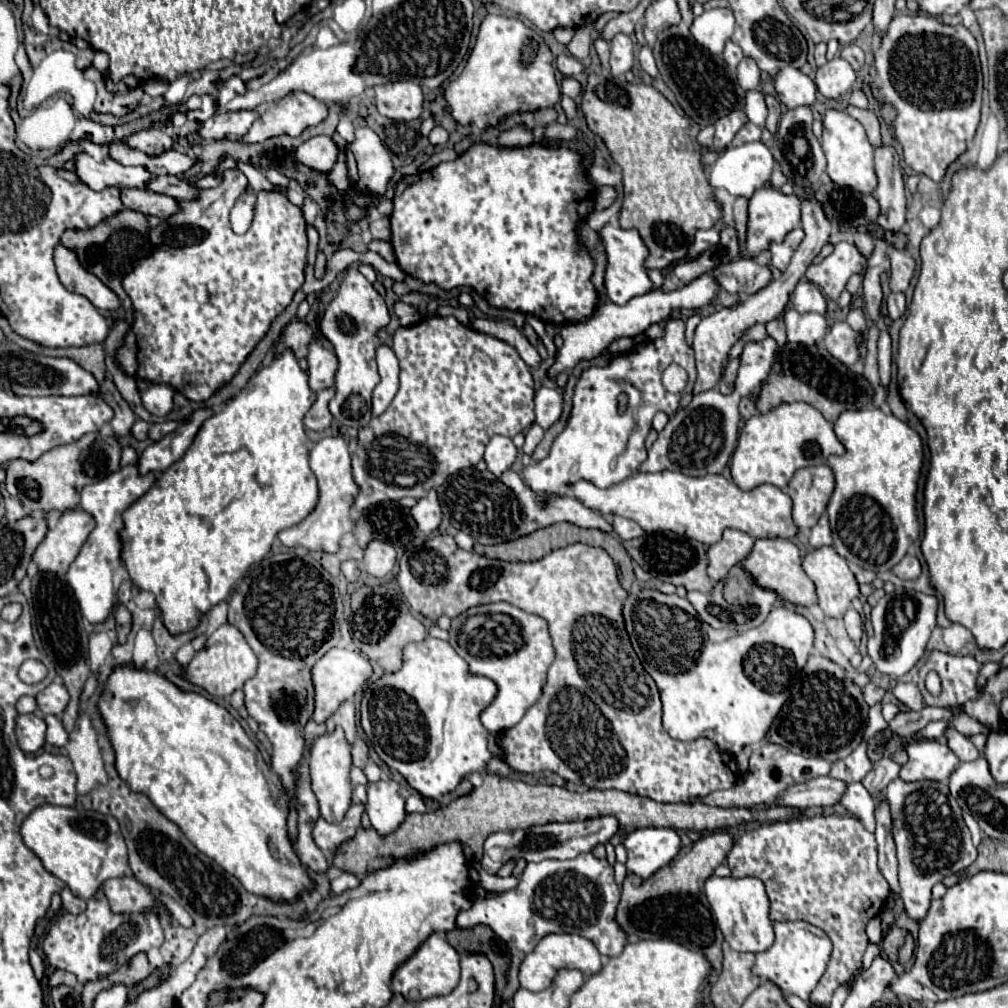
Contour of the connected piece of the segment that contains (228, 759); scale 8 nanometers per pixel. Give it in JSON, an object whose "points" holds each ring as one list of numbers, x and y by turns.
{"points":[[123,663,123,665,117,665,113,667,105,687,103,687,103,693,99,695,99,701,97,701,97,709,101,713,101,719,105,723,105,729,107,729,107,737,115,749,115,767,117,767,117,773,119,777,137,793,143,793,151,799,151,803,167,817,171,819,173,823,179,825,179,829,185,833,185,837,201,851,205,853,207,857,211,857,217,865,221,865,227,873,235,875,239,879,239,883,255,893,255,895,265,895,265,897,271,897,273,901,293,901,297,899,299,891,303,889,311,889,311,879,307,877,307,871,301,867,299,863,299,857,293,849,293,843,289,841,287,837,287,801,289,797,285,795,283,791,283,785,279,781,277,775,271,773,271,769,267,767,267,763,263,761,257,745,247,737,245,729,239,725,239,721,221,705,217,705,215,701,211,699,205,699,203,695,195,693,195,691,183,691,179,689,177,685,173,685,167,677,163,677,161,673,155,673,155,671,149,671,145,667,135,667,133,663]]}

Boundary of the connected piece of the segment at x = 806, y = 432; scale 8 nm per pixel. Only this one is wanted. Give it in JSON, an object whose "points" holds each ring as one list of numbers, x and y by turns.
{"points":[[781,403,769,413,747,419,731,457,731,477,743,491,763,483,785,489,797,469,825,465,829,455,839,453,843,453,843,445,835,437,833,425,815,407,807,403]]}

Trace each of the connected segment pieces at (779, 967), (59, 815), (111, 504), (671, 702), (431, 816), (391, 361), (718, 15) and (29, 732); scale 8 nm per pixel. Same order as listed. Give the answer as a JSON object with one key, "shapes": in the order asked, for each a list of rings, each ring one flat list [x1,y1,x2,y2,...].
{"shapes":[[[787,921,787,923,773,923,775,927,775,943,757,955,753,965,753,973,775,983,783,993,793,993,803,1001,809,1001,809,993,815,989,819,979,823,977,829,955,831,955,831,941,825,931,813,927,805,921]],[[43,803,33,809,21,825,23,843,41,859,43,867,59,877,79,899,89,899,105,879,123,877,127,871,127,847,119,831,119,823,111,815,89,809,61,807]],[[131,463,125,467,119,467,115,473,107,475,105,479,87,485,81,491,81,509,91,513,95,517,95,529,87,537,85,545,81,547,77,559,71,563,67,571,69,585,75,591,75,597,79,601,81,613,91,623,103,623,107,615,111,613,113,601,115,601,115,589,113,589,113,571,121,563,121,541,119,541,119,529,121,529,121,513,131,505,135,499,139,499,151,485,155,483,155,473,149,471,145,475,139,473,139,463]],[[639,589,627,595,623,619,635,653,659,687,665,731,679,741,705,735,729,753,767,737,775,713,789,697,791,671,801,671,813,649,811,623,785,607,775,607,763,625,729,635,703,623,687,599]],[[485,775,483,783,475,787,471,793,453,799,449,805,427,811,427,813,409,813,403,825,389,835,379,835,373,827,359,829,353,839,341,843,335,849,331,865,349,871,357,877,363,877,375,869,387,867,397,857,411,857,419,851,427,851,435,845,447,841,461,841,465,857,469,861,481,861,483,855,483,841,497,831,515,831,515,829,529,829,533,825,545,825,551,821,583,821,587,817,601,817,601,815,615,815,619,819,619,833,617,841,627,837,635,829,643,827,671,827,671,829,725,829,731,825,739,825,745,821,773,821,773,819,791,819,795,809,721,809,709,807,699,803,657,803,647,797,631,795,625,791,609,789,597,791,589,789,585,793,569,791,565,787,555,785,527,785,523,781,505,779,499,775]],[[381,345,377,349,377,365,381,383,373,391,373,401,371,401,373,417,379,417,387,409,387,405,393,401,399,389,399,361,387,345]],[[709,9,703,11,703,15,695,17,691,25,691,35,699,45,709,49,711,53,721,53,733,29,735,17,731,9]],[[33,713,27,715,19,715,17,717,17,725,15,725,15,733,17,733,17,741,21,751,25,753,35,753,43,747,45,743,45,721,39,719]]]}

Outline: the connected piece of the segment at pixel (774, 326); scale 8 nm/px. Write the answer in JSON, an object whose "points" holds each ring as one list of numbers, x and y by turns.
{"points":[[781,319,769,321,769,323,767,323,767,333,769,333,769,337,773,337,773,339,777,341,777,345,779,347,783,347,783,345,785,345,787,337,785,337,785,325,783,325,783,321,781,321]]}

